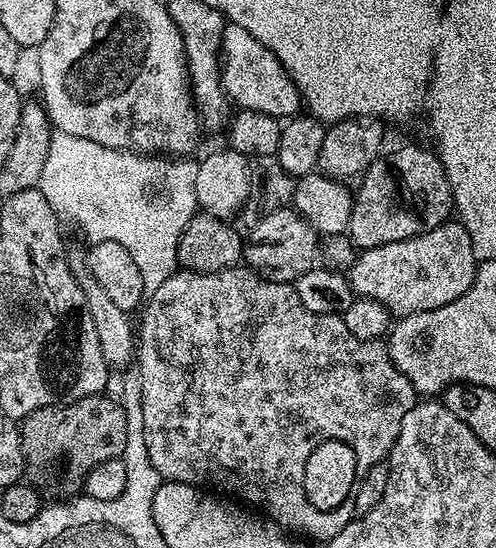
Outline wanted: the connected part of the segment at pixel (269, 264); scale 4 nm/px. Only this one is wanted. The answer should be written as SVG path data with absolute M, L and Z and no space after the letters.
M292 207L271 211L252 226L243 245L243 257L248 268L268 281L294 282L299 275L318 264L319 234Z

